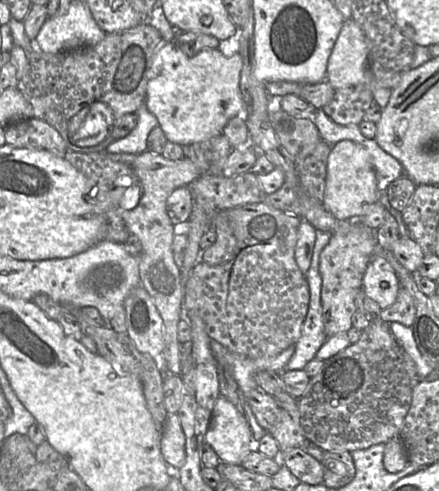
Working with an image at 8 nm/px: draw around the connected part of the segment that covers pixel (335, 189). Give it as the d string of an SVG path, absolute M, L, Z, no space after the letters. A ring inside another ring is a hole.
M342 140L333 145L327 162L323 204L339 220L359 220L365 208L380 199L377 179L368 150L361 144Z

